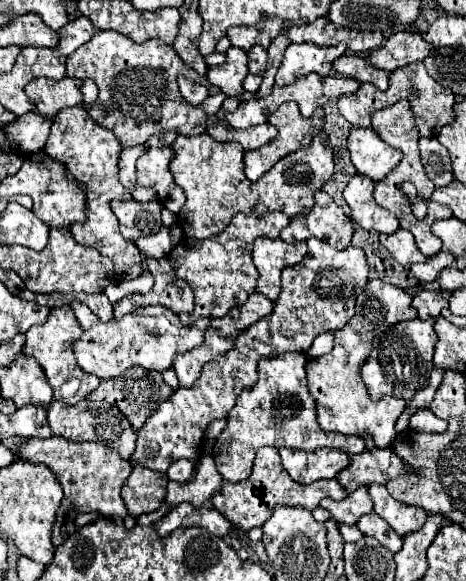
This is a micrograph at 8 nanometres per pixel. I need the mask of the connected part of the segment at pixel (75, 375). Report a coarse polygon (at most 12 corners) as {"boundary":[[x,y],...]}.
{"boundary":[[72,308],[50,310],[26,332],[54,400],[76,404],[100,384],[78,368],[80,334]]}

